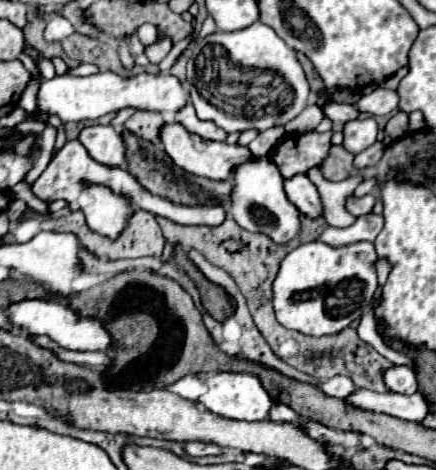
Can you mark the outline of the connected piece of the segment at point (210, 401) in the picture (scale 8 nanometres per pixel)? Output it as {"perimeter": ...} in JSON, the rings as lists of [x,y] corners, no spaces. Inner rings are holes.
{"perimeter":[[[210,373],[208,375],[208,393],[198,399],[200,405],[204,405],[208,411],[226,417],[226,419],[238,419],[238,421],[262,421],[268,419],[272,409],[272,399],[264,391],[258,377],[248,373]]]}

